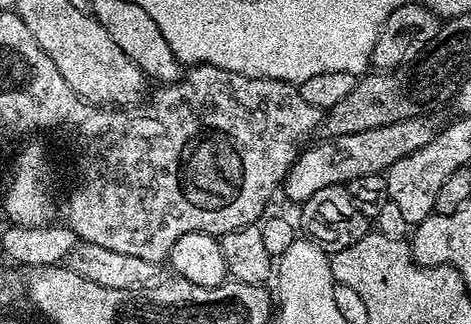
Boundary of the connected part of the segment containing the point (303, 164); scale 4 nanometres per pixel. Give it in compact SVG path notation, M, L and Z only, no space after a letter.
M426 115L403 119L399 123L387 123L387 127L375 127L371 131L355 131L355 135L343 135L336 139L321 139L318 145L310 144L297 154L289 173L283 182L283 193L294 203L311 199L315 191L323 191L323 187L345 185L351 179L359 179L359 175L384 173L399 159L411 155L411 151L419 151L419 147L427 147L431 139L443 128L436 116Z

